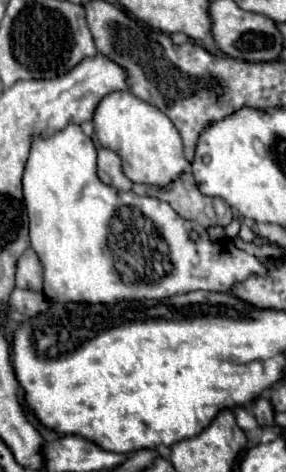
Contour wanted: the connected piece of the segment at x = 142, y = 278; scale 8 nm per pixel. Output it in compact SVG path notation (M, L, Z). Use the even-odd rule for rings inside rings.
M69 122L51 138L33 136L23 174L23 196L29 214L31 246L45 266L43 292L55 302L115 304L117 300L167 298L191 290L227 292L233 282L243 282L253 274L267 272L265 260L255 256L249 258L249 254L239 250L231 238L211 240L203 226L181 218L167 202L151 196L141 198L135 192L117 192L115 188L101 184L97 178L97 150L93 140L83 134L75 122ZM191 230L197 230L201 236L197 244L189 240Z

